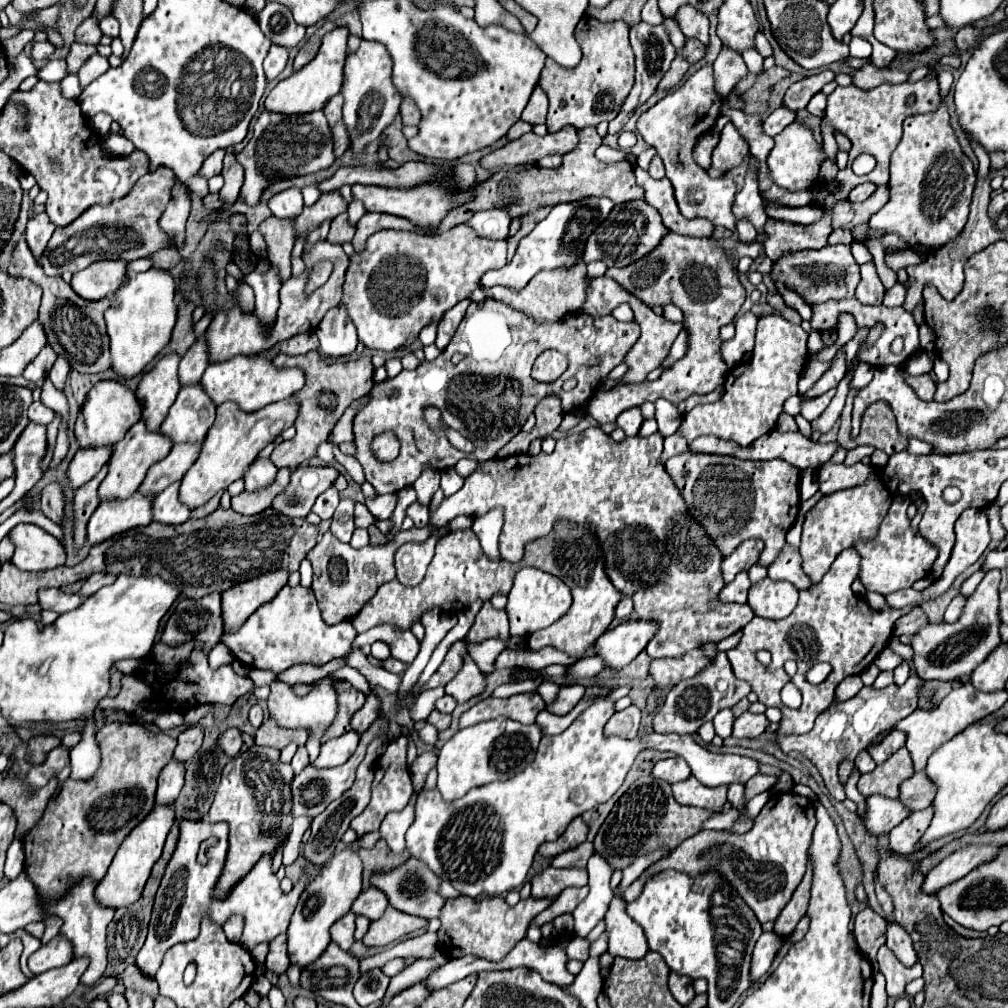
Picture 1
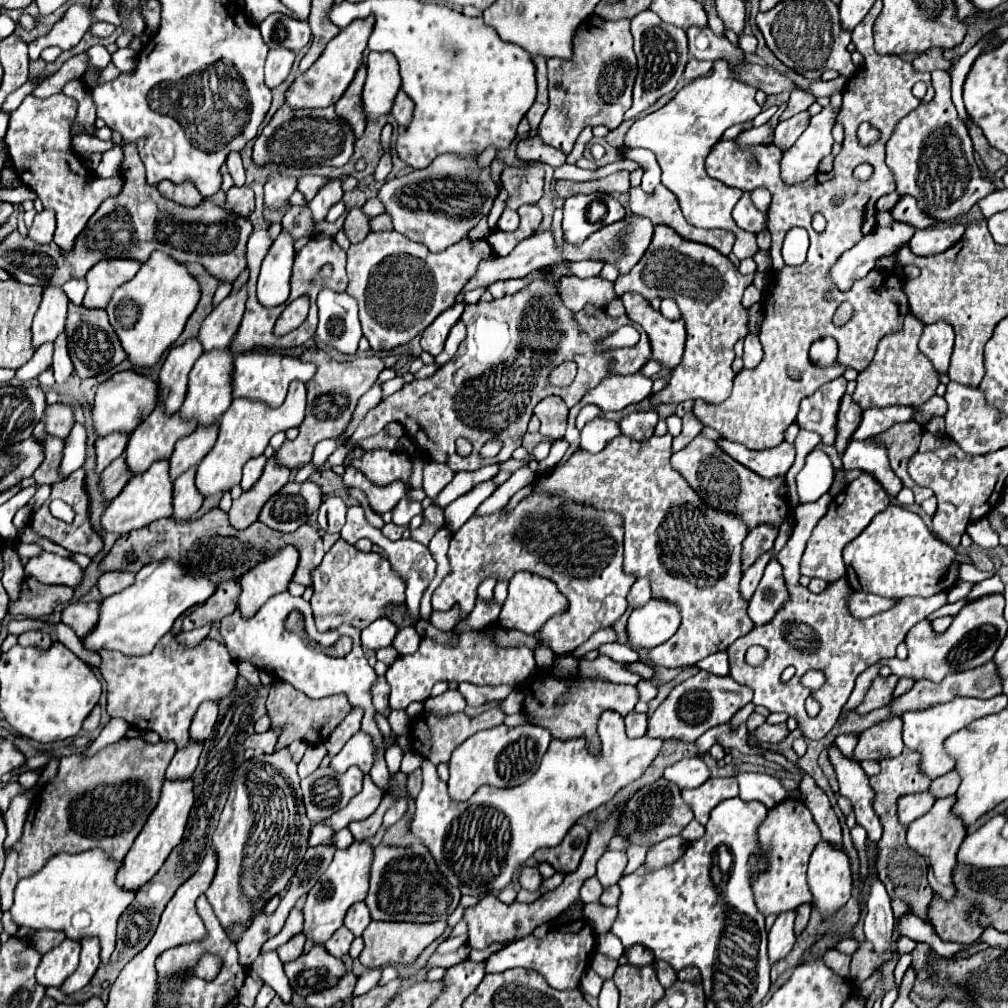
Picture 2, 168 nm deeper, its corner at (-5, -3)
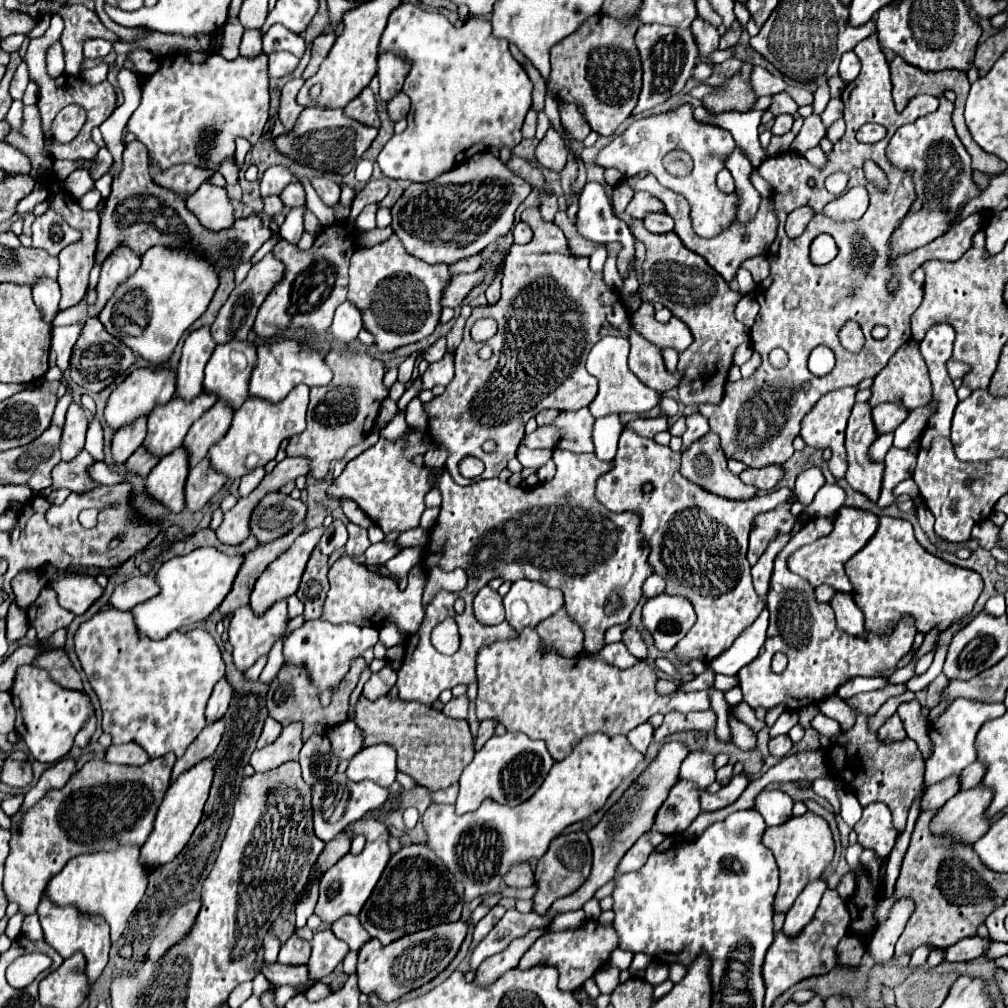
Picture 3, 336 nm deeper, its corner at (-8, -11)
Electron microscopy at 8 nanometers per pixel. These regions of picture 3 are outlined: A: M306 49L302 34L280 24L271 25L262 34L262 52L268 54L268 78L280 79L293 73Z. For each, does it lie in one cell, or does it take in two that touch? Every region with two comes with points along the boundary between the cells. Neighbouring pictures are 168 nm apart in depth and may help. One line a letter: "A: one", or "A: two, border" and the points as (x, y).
A: two, border (268, 54), (273, 51), (285, 50), (300, 57)

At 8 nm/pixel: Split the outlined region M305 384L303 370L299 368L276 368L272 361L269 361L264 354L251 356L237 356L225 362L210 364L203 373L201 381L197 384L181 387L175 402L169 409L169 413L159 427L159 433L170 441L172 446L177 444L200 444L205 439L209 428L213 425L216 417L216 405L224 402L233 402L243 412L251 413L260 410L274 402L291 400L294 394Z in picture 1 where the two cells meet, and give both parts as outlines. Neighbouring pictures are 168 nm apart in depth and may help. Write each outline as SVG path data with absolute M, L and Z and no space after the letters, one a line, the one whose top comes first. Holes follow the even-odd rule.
M264 354L237 356L225 362L210 364L198 383L215 405L233 402L243 412L251 413L274 402L291 400L305 384L303 370L276 368Z
M198 383L181 387L175 402L169 409L169 413L159 427L159 433L170 441L172 446L177 444L200 444L205 439L209 428L213 425L216 417L216 405L209 395L205 393Z

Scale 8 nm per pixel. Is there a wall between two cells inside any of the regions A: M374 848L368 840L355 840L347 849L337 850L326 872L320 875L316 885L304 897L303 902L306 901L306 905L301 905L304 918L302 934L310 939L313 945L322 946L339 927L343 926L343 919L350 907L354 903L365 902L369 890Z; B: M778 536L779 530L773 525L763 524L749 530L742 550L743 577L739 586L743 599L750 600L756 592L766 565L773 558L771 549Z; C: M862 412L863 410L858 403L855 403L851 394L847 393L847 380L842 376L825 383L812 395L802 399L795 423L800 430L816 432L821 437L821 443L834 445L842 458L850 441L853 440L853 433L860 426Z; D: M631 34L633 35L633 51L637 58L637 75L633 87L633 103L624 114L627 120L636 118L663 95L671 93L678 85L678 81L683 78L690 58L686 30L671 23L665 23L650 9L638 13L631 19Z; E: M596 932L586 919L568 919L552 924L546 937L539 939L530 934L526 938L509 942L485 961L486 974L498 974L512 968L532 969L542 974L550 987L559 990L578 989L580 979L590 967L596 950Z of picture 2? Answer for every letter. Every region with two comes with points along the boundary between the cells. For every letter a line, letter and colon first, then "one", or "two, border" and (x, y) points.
A: one
B: two, border (770, 552), (764, 551), (750, 566), (743, 570)
C: two, border (846, 393), (842, 396), (837, 411), (834, 444)
D: one
E: one

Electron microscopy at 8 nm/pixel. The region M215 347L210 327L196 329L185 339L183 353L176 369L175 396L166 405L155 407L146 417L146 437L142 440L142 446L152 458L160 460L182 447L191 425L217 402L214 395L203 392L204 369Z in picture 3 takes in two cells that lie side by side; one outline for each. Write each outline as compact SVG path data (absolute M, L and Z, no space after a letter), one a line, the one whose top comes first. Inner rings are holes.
M201 327L188 335L176 369L175 396L188 402L203 392L204 369L215 347L210 327Z
M202 392L192 401L183 401L183 399L174 396L166 405L155 407L151 414L146 417L146 437L142 440L142 446L152 458L158 460L172 454L173 451L182 447L183 440L185 440L191 425L196 423L205 412L209 411L215 402L217 400L214 395Z

